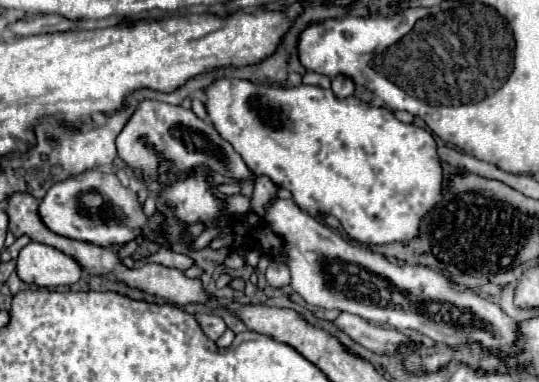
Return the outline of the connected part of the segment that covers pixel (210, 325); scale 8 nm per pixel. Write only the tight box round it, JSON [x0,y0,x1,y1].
[194,314,226,340]

